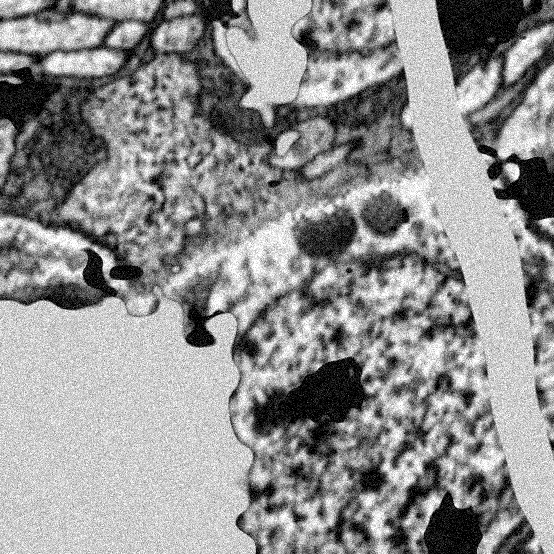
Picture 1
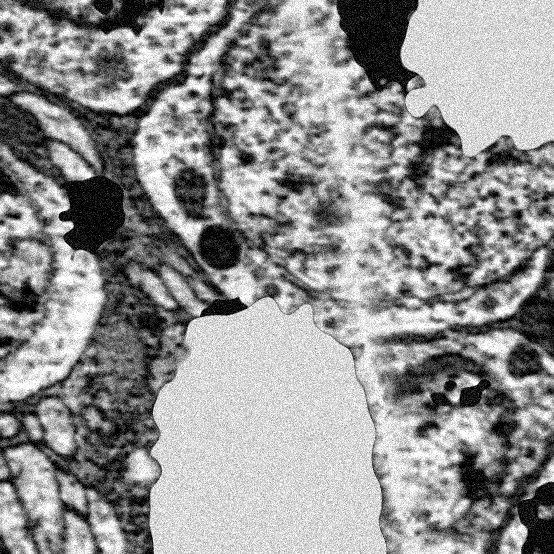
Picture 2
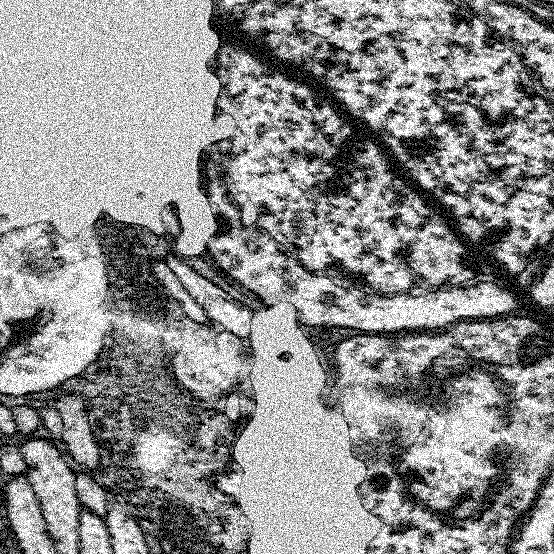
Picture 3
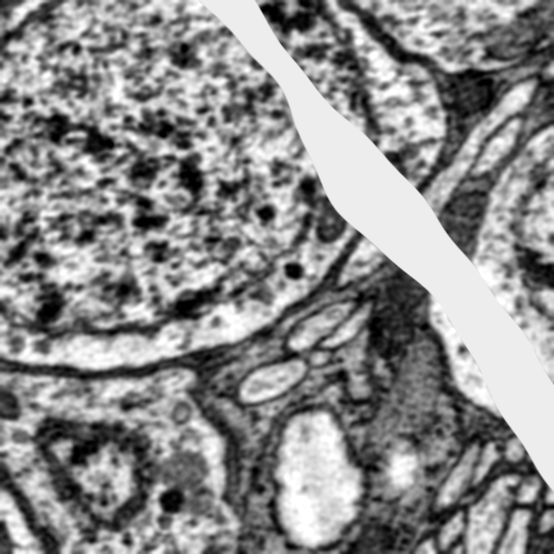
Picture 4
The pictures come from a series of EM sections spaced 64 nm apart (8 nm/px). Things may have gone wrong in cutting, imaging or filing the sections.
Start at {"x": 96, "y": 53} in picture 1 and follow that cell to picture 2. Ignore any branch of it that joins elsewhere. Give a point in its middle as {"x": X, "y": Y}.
{"x": 111, "y": 538}

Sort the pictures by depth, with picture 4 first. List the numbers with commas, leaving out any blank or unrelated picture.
4, 3, 2, 1

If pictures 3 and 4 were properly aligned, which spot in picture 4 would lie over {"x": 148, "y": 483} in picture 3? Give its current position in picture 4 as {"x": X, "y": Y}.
{"x": 402, "y": 502}

